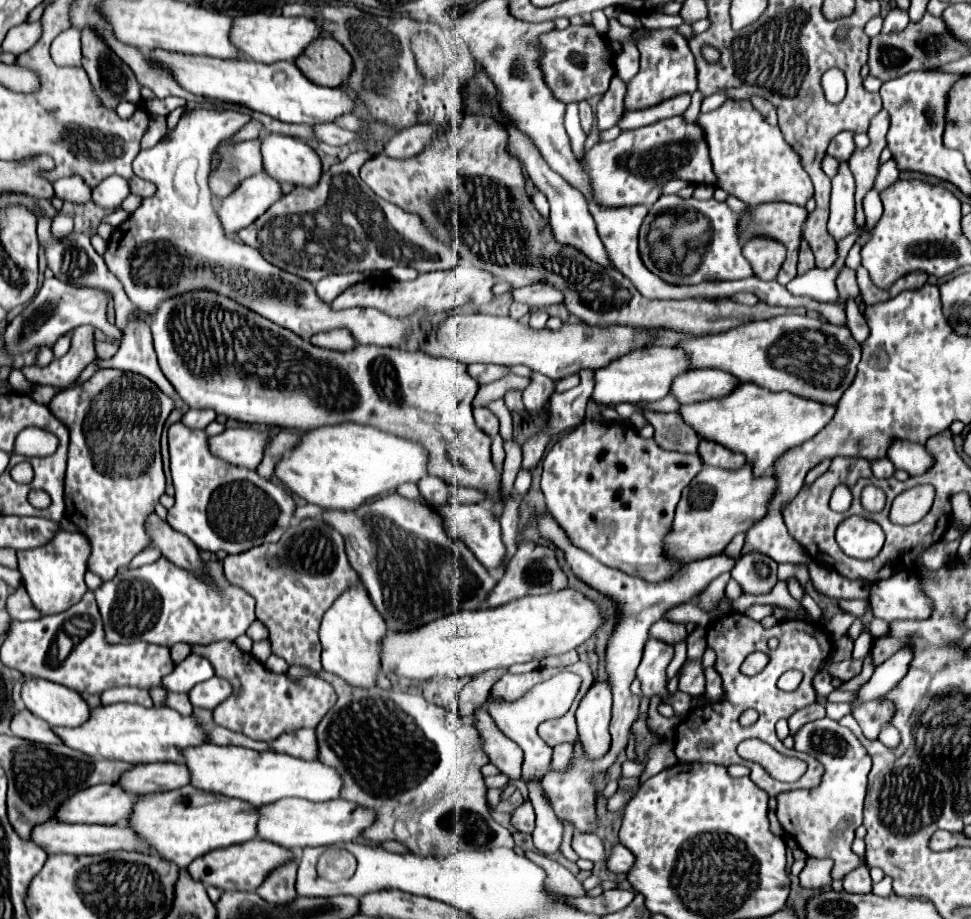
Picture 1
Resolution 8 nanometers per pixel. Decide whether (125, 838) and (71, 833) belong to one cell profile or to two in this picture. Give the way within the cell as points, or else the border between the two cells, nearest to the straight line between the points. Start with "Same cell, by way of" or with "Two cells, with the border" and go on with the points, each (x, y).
Same cell, by way of (98, 834)

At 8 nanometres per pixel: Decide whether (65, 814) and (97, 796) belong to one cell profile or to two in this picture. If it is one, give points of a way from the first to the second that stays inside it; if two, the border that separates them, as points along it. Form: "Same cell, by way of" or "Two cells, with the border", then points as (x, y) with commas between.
Same cell, by way of (83, 809)

